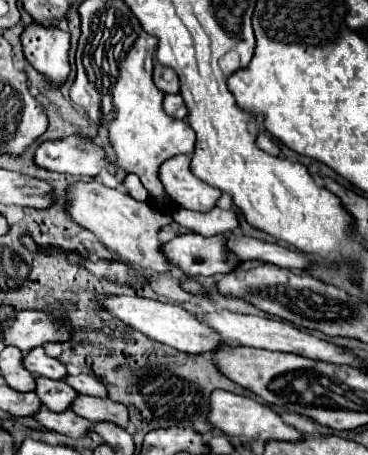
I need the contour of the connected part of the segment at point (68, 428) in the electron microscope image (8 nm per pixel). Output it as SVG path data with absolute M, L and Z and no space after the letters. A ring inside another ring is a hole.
M40 407L40 411L36 411L32 415L38 423L42 423L46 429L50 431L58 431L58 433L64 433L72 439L78 439L78 437L84 437L84 433L88 431L88 421L78 417L74 411L66 409L62 413L54 413L50 409L44 409Z

